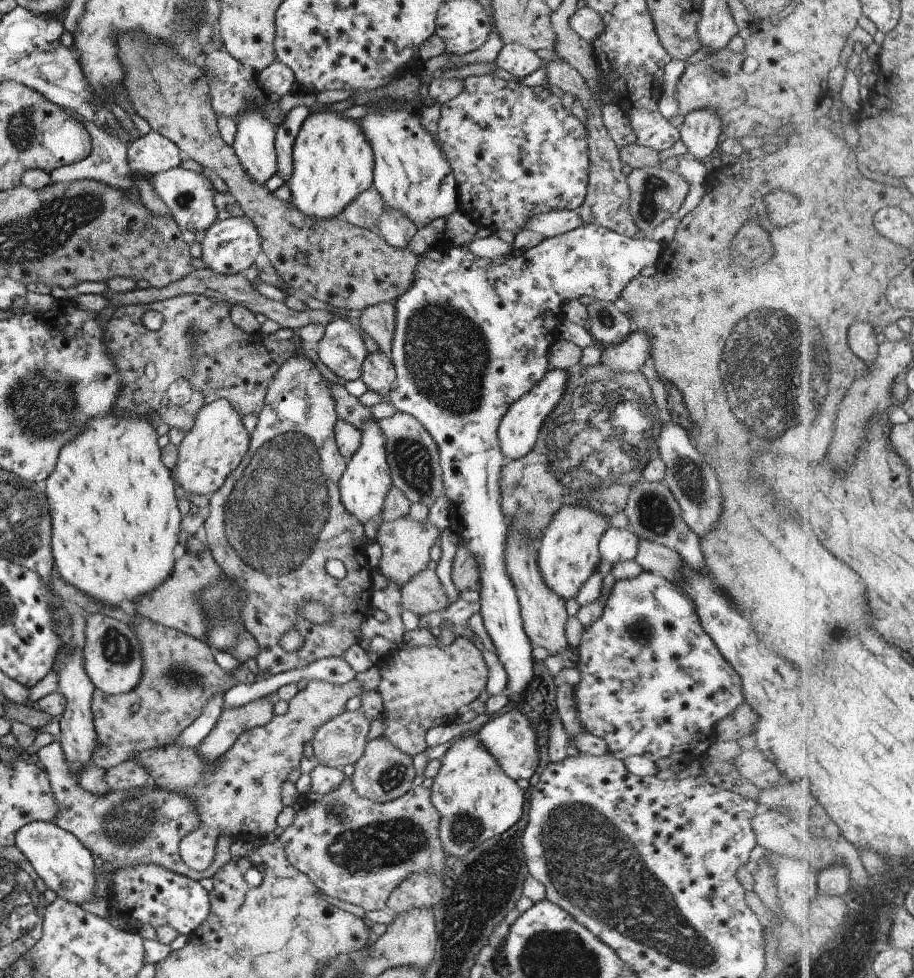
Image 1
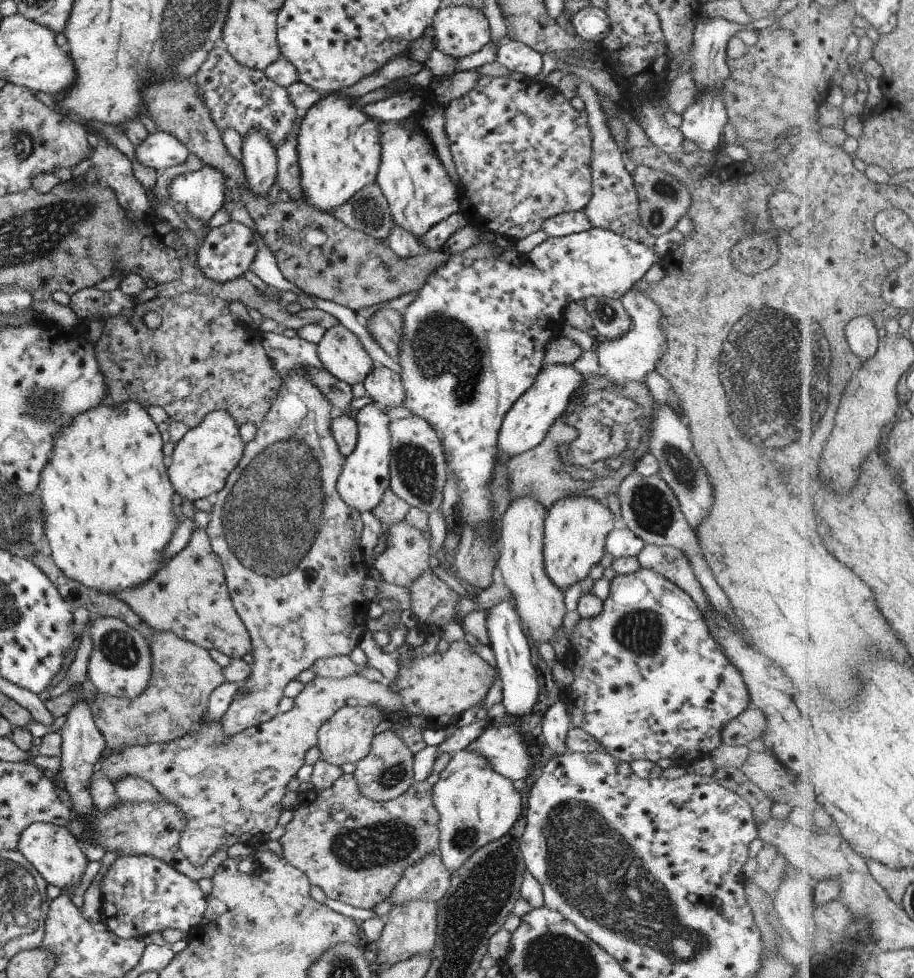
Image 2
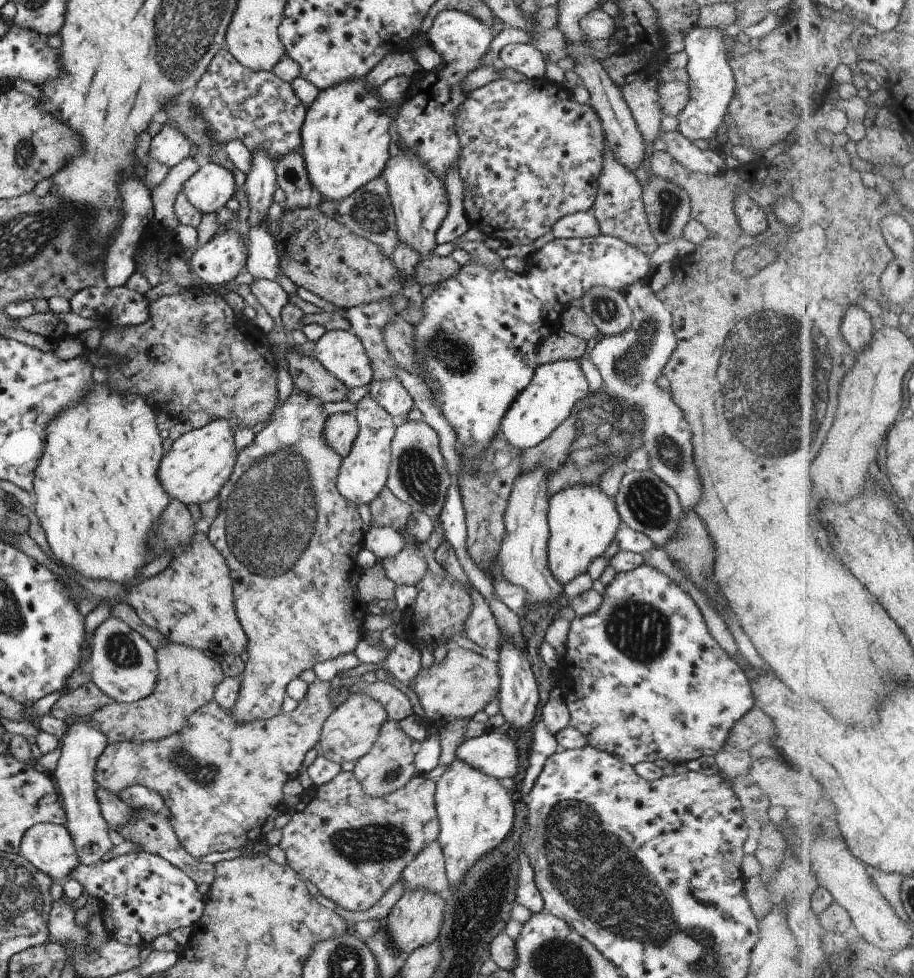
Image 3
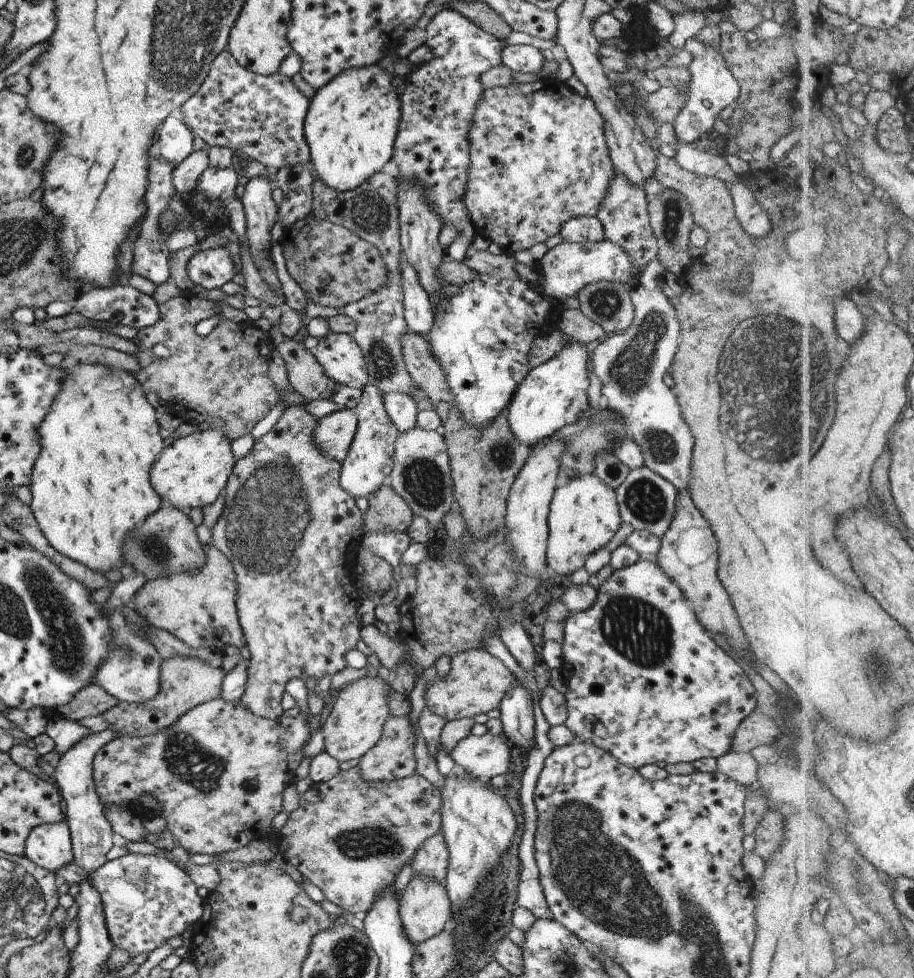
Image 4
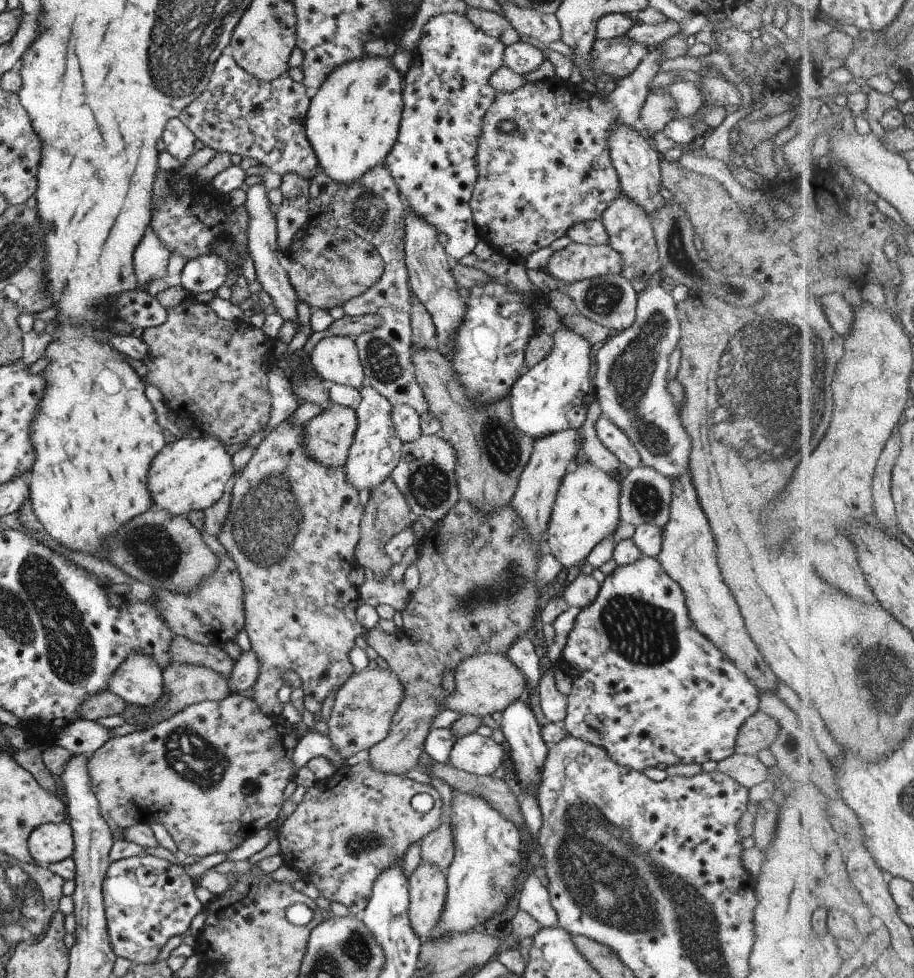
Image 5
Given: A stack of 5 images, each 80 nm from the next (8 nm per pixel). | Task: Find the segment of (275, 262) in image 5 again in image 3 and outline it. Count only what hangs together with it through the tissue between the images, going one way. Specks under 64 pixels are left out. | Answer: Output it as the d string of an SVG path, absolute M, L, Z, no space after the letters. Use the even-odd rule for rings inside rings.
M254 151L251 153L251 166L243 183L248 208L246 221L249 226L262 226L277 187L275 163L263 151Z

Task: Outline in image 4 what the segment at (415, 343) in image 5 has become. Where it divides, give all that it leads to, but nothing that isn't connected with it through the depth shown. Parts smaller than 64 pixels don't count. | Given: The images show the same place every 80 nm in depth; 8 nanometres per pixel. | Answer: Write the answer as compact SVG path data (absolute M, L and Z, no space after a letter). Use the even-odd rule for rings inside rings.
M400 254L400 283L403 293L403 318L408 330L425 338L434 321L431 302L419 284L416 272L406 261L405 255Z

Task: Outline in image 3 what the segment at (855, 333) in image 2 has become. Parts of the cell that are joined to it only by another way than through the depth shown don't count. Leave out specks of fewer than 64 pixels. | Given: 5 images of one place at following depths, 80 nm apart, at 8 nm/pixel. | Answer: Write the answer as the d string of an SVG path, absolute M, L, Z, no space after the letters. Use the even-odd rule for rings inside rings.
M859 304L849 305L842 317L841 334L857 354L866 350L874 335L873 322Z

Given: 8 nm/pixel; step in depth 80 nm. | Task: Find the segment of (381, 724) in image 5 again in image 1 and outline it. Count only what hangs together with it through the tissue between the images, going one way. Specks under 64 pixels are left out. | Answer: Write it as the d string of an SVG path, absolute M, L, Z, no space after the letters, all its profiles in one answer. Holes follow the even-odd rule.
M359 709L345 710L325 721L314 732L310 742L315 763L338 769L345 764L352 765L364 753L371 721Z

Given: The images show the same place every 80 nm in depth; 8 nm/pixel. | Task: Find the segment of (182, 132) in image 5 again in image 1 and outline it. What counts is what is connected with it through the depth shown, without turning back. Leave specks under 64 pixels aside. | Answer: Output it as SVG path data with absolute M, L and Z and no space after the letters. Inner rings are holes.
M151 130L129 142L126 148L126 159L133 174L144 172L156 175L179 167L182 162L179 152L173 141Z

